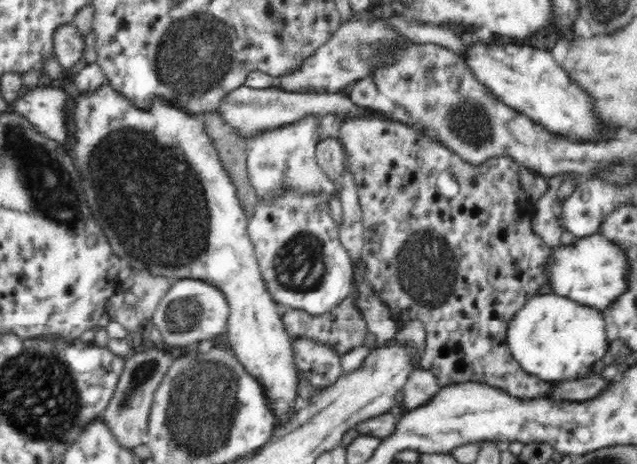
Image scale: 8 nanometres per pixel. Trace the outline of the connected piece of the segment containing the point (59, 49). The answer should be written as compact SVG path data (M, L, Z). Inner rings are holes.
M71 23L57 25L53 35L51 35L52 55L64 69L71 67L77 59L81 59L83 45L84 39Z

